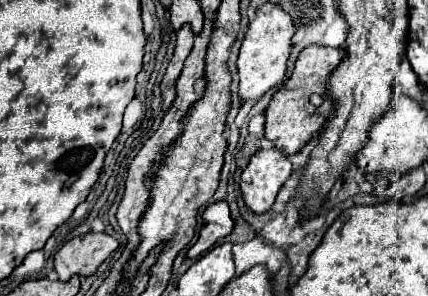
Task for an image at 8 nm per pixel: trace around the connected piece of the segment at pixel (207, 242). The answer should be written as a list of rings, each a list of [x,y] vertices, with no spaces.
[[[218,201],[218,203],[208,205],[202,219],[204,219],[204,227],[200,229],[198,241],[188,249],[188,253],[186,253],[188,259],[196,259],[202,253],[206,253],[208,249],[212,249],[214,243],[218,239],[230,235],[232,227],[234,227],[234,221],[230,217],[226,201]]]

